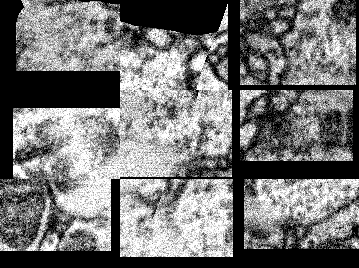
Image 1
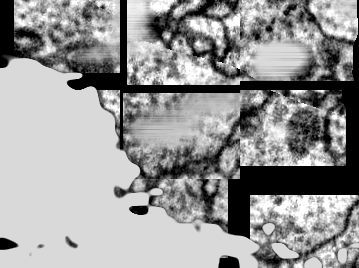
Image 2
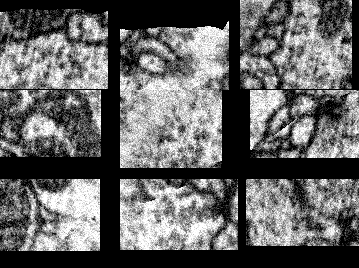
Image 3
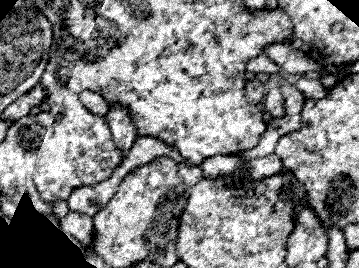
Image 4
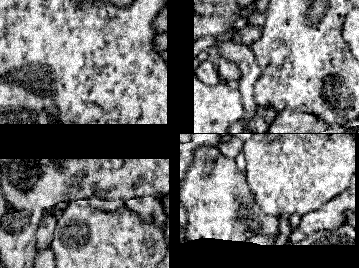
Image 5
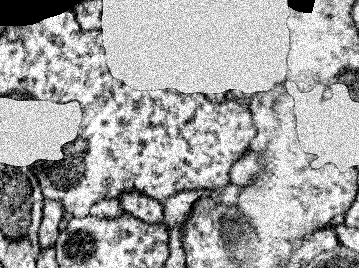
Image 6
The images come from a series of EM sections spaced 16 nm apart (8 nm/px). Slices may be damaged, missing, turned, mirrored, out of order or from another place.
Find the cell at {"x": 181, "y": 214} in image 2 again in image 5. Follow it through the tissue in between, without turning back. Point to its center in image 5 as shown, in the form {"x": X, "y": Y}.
{"x": 220, "y": 214}

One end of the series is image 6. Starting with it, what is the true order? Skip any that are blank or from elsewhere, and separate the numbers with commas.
6, 4, 5, 1, 3, 2

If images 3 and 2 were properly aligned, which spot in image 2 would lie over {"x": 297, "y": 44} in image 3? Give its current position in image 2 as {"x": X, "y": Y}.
{"x": 243, "y": 6}

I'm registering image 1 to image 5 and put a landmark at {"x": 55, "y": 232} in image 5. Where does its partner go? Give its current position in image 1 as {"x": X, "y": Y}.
{"x": 59, "y": 246}

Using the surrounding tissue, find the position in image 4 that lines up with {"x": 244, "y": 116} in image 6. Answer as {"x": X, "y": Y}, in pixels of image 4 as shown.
{"x": 258, "y": 127}

